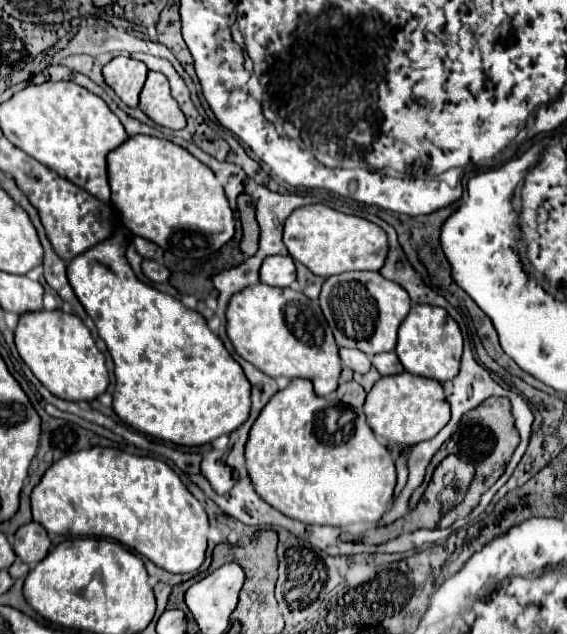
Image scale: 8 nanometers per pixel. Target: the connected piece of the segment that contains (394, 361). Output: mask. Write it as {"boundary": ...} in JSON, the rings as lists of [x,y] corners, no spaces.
{"boundary":[[[391,351],[391,353],[379,353],[379,355],[371,357],[371,363],[373,363],[373,367],[375,367],[381,375],[395,375],[395,373],[405,371],[395,351]]]}

